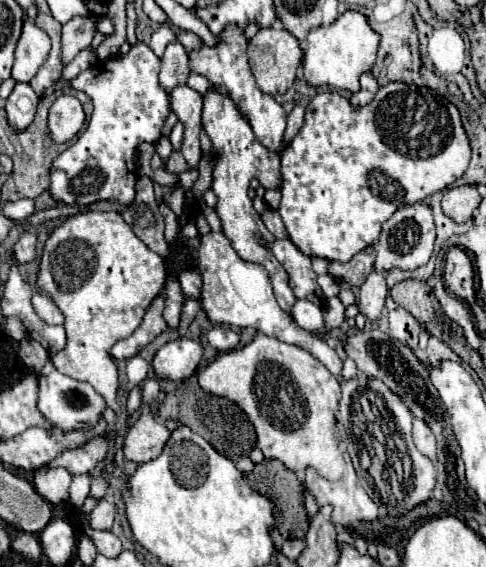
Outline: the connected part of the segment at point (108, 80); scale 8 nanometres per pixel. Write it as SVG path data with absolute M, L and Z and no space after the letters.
M136 44L126 56L116 56L94 64L72 80L72 88L84 90L92 98L94 112L86 132L52 162L50 194L56 202L78 202L80 206L88 206L98 200L120 200L122 204L130 204L134 200L136 146L140 142L158 142L164 120L170 112L170 96L158 84L158 70L160 58L146 44Z

